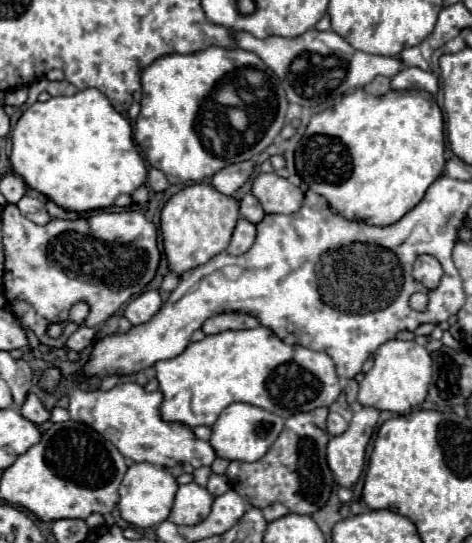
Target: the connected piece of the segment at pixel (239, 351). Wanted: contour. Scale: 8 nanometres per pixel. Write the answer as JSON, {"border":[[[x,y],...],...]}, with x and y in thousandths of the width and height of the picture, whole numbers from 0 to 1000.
{"border":[[[561,600],[434,619],[426,630],[405,630],[375,659],[333,667],[328,681],[350,729],[341,770],[388,777],[405,788],[422,781],[451,785],[464,762],[494,740],[540,744],[595,770],[612,770],[676,748],[701,748],[722,726],[718,692],[689,648],[608,637]]]}

